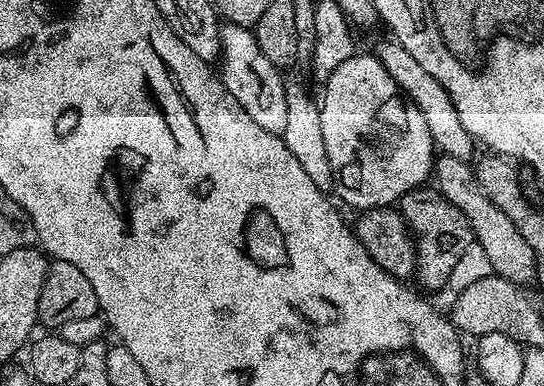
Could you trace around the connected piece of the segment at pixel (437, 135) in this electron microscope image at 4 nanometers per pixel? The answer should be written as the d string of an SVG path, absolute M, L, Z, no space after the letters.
M386 38L375 49L375 55L379 62L383 62L387 74L391 74L391 78L395 78L405 99L415 105L419 114L423 114L423 122L427 122L427 130L431 130L434 149L451 158L472 161L475 141L473 137L469 136L463 122L459 122L459 114L455 110L447 90L443 90L443 86L435 78L431 78L431 74L427 74L427 70L423 70L423 66L411 53L403 50L403 46L398 40Z

